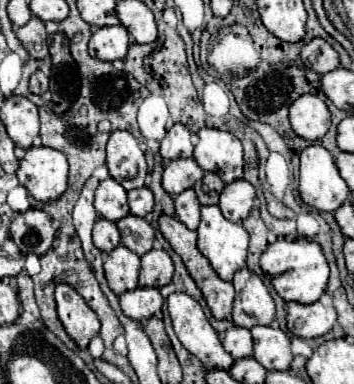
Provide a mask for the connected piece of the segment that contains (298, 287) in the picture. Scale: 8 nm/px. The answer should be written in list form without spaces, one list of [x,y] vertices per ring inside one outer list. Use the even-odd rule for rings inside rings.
[[[277,238],[273,244],[267,246],[267,250],[261,256],[261,270],[269,274],[271,278],[281,276],[285,272],[301,272],[307,274],[307,280],[273,280],[273,288],[285,302],[299,302],[299,304],[313,304],[319,300],[319,296],[327,288],[329,280],[329,266],[323,256],[323,250],[317,242],[307,240],[307,238],[297,238],[297,240],[285,240]]]

